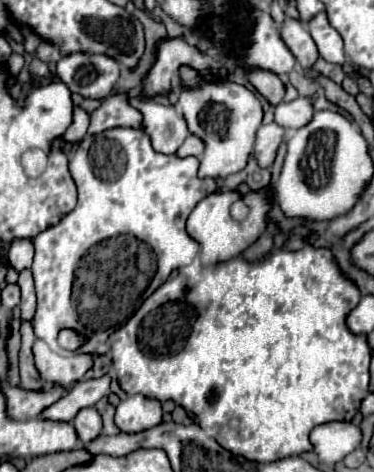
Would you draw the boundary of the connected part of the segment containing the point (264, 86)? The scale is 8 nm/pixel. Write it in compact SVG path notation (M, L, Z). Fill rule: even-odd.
M247 73L251 85L275 107L283 101L285 95L285 85L275 73Z

